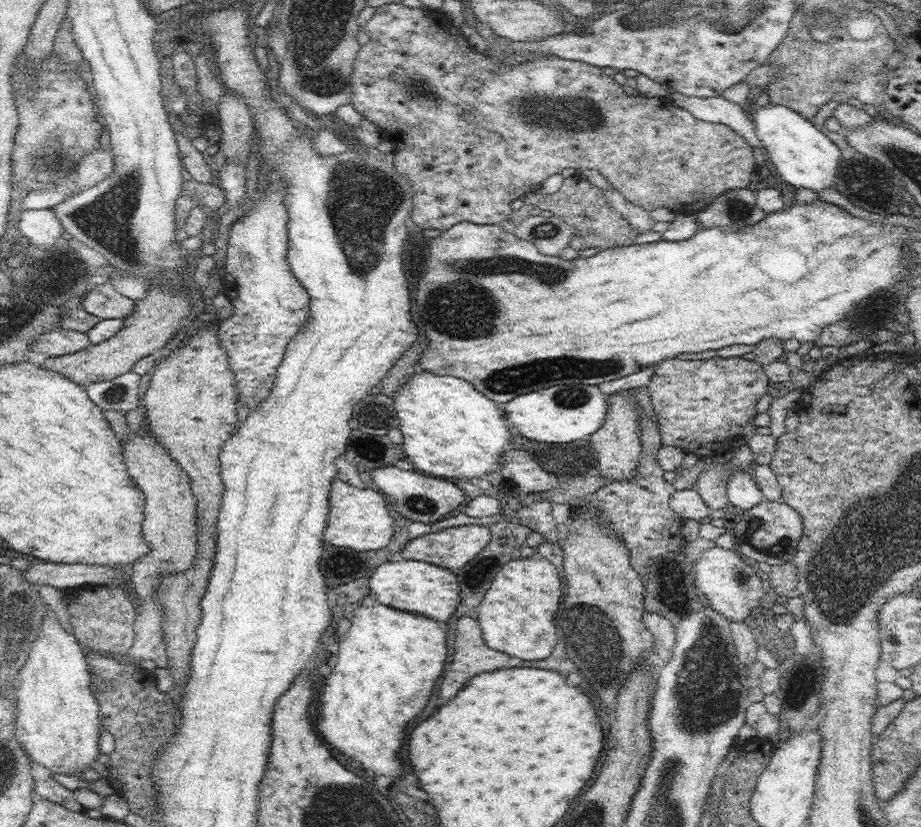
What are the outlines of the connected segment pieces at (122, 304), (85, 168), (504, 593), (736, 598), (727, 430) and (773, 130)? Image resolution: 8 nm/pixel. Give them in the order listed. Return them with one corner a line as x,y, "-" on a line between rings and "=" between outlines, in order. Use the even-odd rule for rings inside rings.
110,282
92,287
81,299
86,312
101,319
125,319
134,311
135,301
120,294
=
100,146
92,149
78,163
77,183
80,191
99,184
113,173
113,152
=
536,555
508,562
492,580
492,586
488,588
478,610
478,622
482,626
486,646
522,660
548,658
558,638
554,626
554,612
560,606
560,588
562,582
556,574
556,568
543,557
=
714,548
707,549
694,564
695,585
704,603
708,604
730,622
743,622
750,616
750,612
760,608
760,600
765,596
762,588
761,573
757,573
748,566
738,549
=
720,354
708,360
680,360
666,358
654,366
654,376
647,384
647,392
658,419
661,432
662,447
676,446
685,453
696,454
697,457
720,456
732,450
730,444
736,442
742,430
757,415
756,403
767,394
768,378
762,365
755,360
743,357
722,357
=
764,104
754,114
755,133
761,146
776,166
784,182
797,189
810,189
818,193
835,187
836,172
840,164
840,149
819,127
810,123
798,112
785,108
784,104

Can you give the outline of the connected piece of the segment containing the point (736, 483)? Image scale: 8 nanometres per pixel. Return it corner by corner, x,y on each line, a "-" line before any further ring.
736,471
732,474
727,486
727,495
730,505
739,506
744,510
754,508
764,500
756,480
753,480
746,471

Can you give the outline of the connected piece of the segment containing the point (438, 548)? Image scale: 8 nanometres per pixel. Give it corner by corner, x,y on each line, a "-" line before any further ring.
458,526
457,528
444,528
433,534
424,534
419,538
410,540
402,551
403,559
418,560
438,567
456,572
464,564
471,562
484,549
491,540
491,531
488,526

